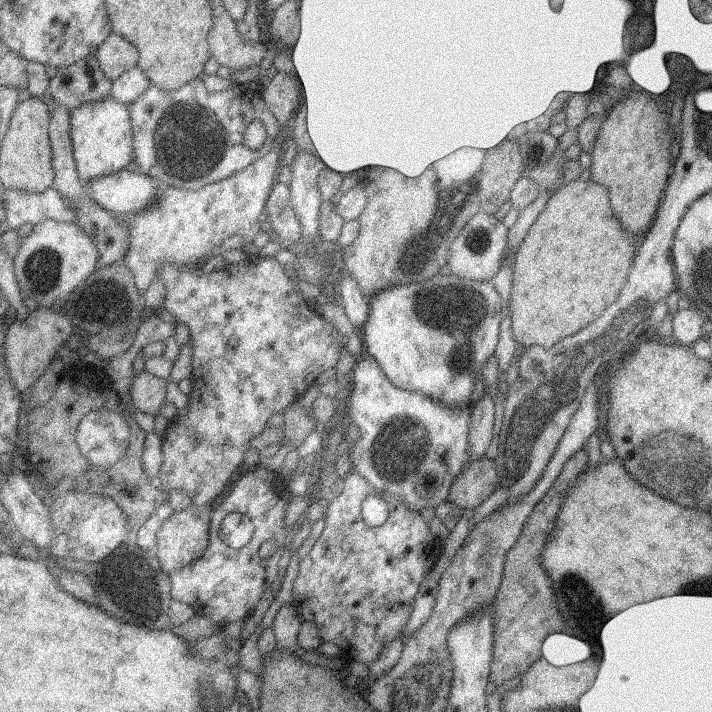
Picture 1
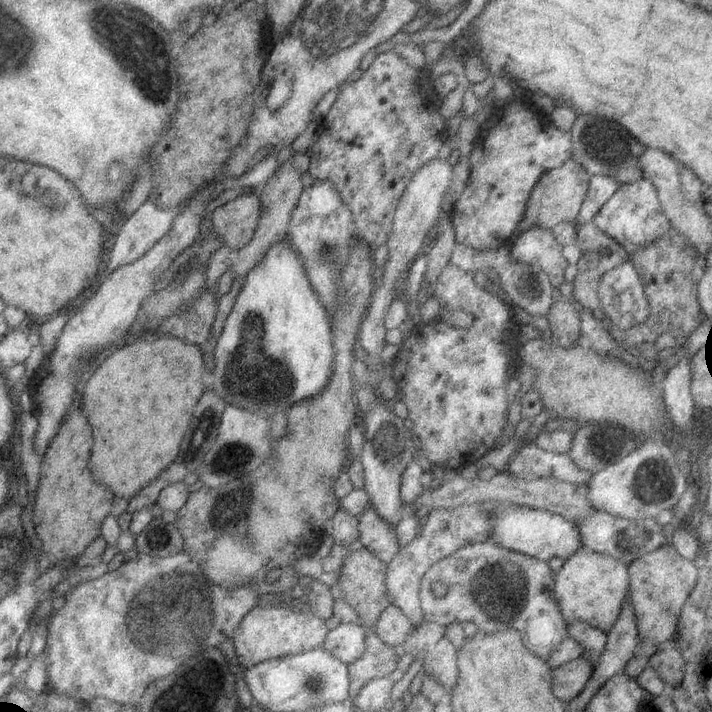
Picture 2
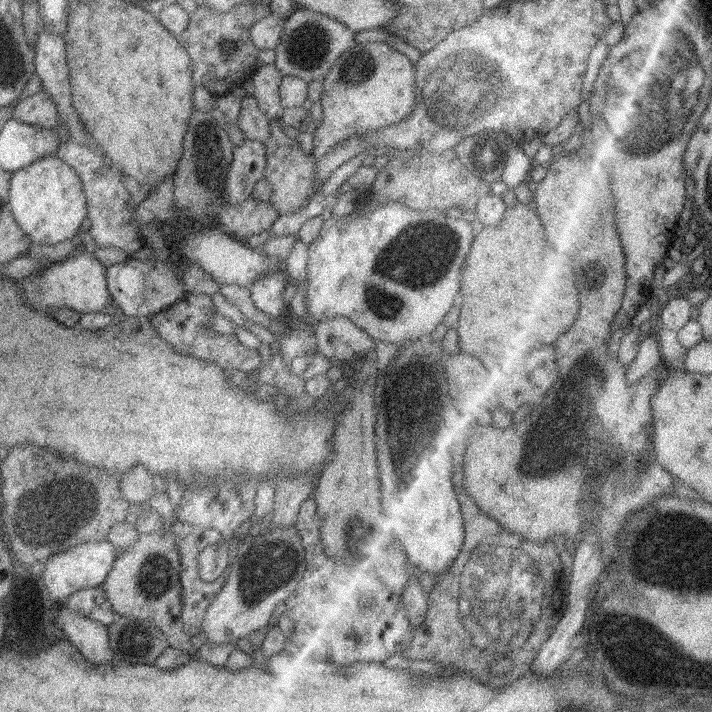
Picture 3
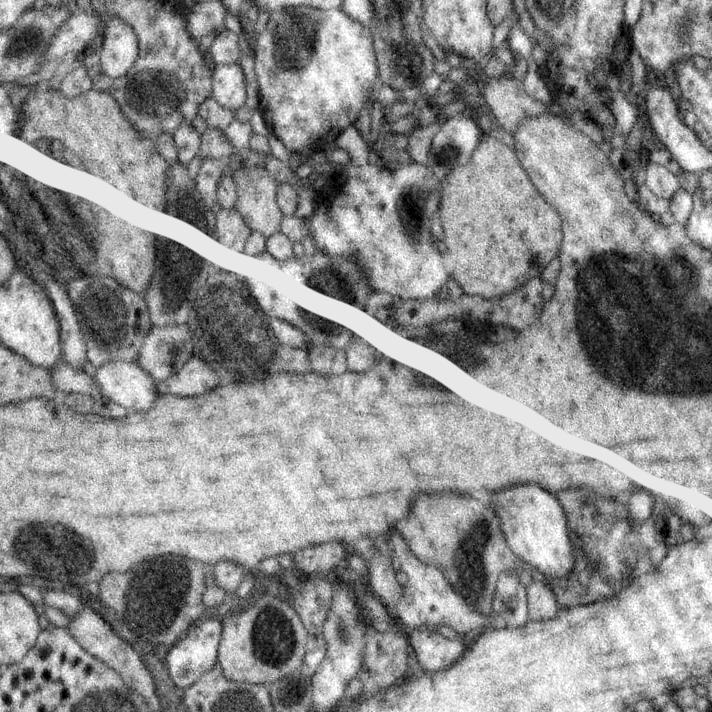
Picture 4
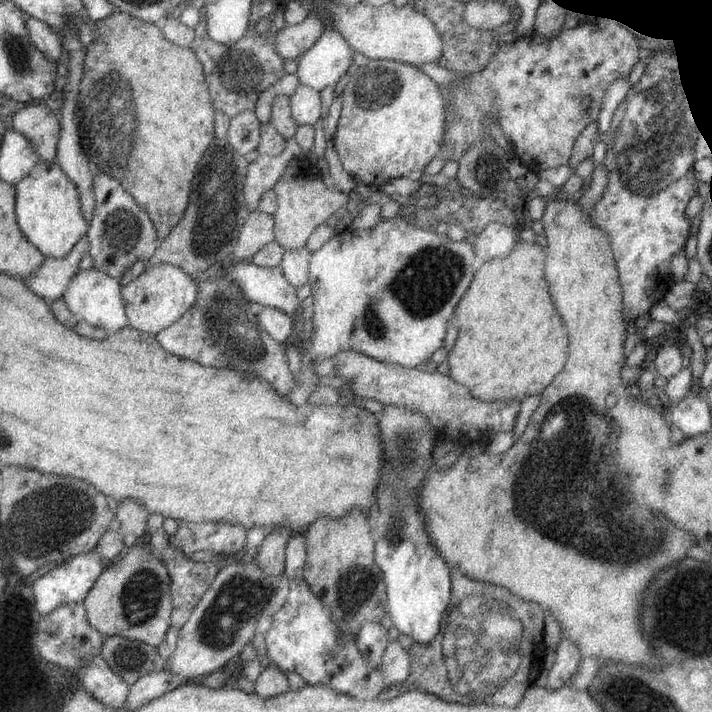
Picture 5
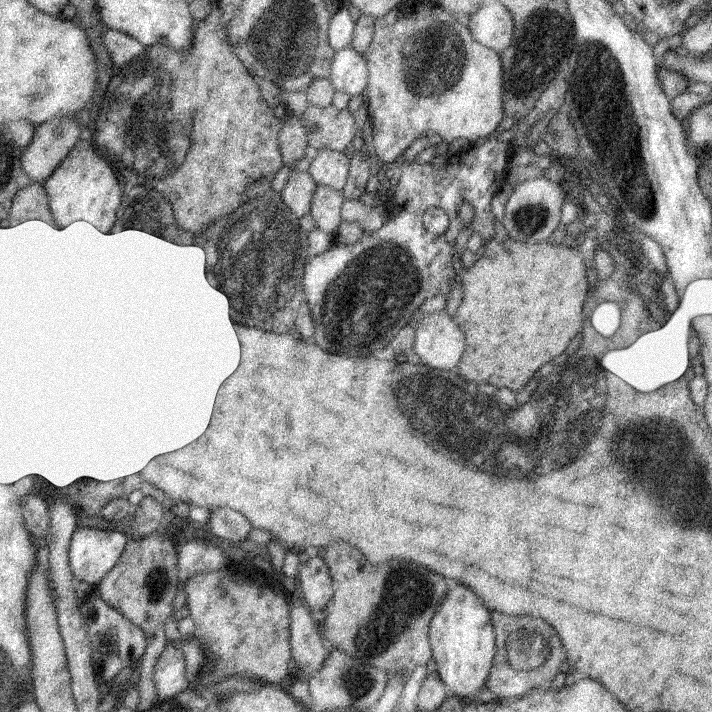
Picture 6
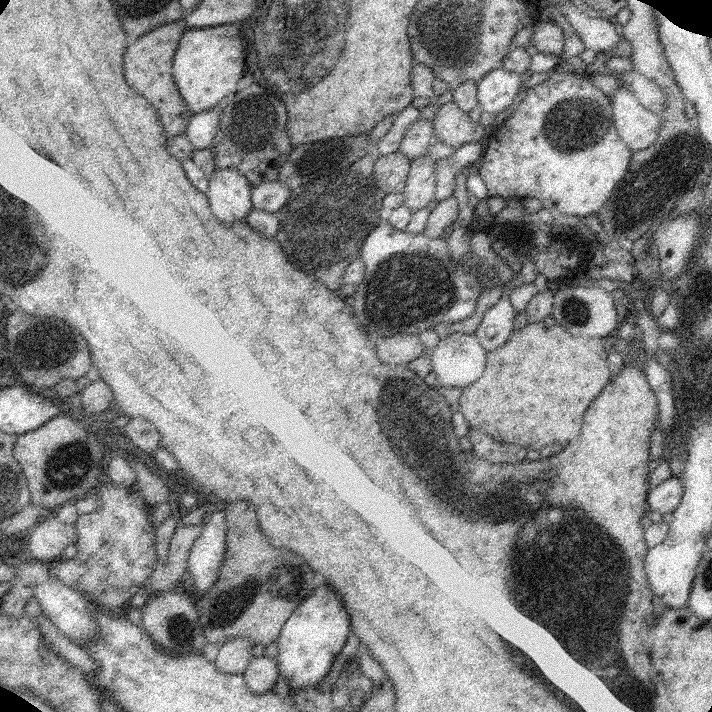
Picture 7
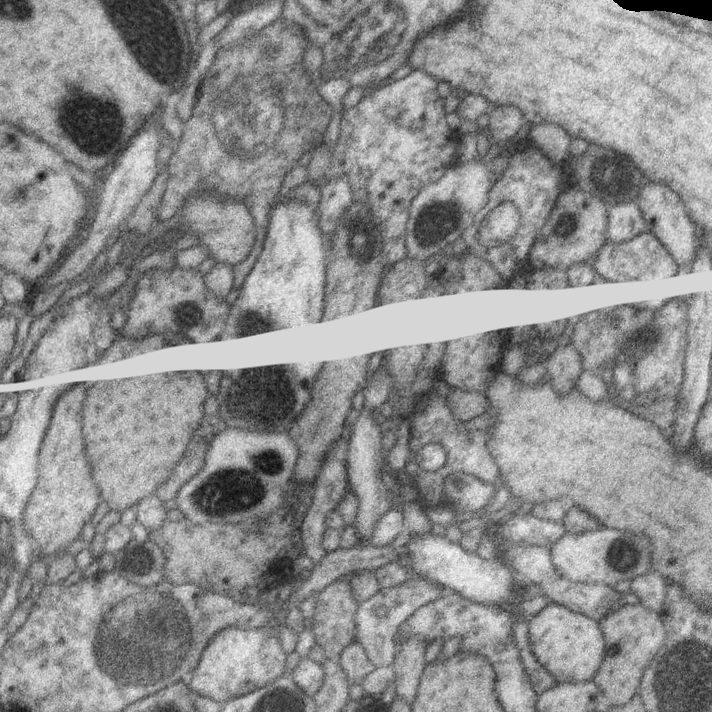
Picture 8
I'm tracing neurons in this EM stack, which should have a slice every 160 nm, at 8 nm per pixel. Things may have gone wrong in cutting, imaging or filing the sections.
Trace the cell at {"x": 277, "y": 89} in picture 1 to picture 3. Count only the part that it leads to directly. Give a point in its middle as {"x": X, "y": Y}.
{"x": 253, "y": 124}

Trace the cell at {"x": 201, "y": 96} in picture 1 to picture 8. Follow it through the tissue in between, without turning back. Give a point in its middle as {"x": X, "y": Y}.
{"x": 486, "y": 629}

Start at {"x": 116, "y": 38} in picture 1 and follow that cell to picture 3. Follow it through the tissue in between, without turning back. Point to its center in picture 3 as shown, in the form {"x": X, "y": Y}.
{"x": 38, "y": 109}

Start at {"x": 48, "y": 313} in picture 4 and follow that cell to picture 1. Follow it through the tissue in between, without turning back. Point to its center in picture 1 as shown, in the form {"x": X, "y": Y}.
{"x": 101, "y": 132}

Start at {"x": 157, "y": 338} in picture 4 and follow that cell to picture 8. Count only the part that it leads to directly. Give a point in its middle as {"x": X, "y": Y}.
{"x": 595, "y": 600}

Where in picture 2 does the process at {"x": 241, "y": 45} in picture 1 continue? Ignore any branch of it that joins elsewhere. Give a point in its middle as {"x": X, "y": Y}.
{"x": 441, "y": 663}

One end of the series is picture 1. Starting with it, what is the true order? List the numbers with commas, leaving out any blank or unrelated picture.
1, 2, 8, 3, 5, 4, 7, 6

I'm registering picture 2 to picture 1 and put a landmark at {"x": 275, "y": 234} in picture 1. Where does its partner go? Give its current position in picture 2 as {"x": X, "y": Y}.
{"x": 422, "y": 487}

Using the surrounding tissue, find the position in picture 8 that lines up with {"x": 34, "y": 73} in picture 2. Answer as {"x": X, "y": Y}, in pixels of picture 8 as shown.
{"x": 56, "y": 55}

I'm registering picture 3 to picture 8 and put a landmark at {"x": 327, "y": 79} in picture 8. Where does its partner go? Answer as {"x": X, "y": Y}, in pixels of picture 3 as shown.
{"x": 436, "y": 647}

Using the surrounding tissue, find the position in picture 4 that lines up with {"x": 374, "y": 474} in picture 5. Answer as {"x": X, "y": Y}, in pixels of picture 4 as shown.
{"x": 431, "y": 419}

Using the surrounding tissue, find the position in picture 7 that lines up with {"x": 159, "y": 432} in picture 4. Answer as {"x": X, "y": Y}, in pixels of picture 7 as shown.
{"x": 206, "y": 224}

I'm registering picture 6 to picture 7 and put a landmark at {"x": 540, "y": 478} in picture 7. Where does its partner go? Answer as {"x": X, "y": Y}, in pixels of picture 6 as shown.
{"x": 573, "y": 386}

